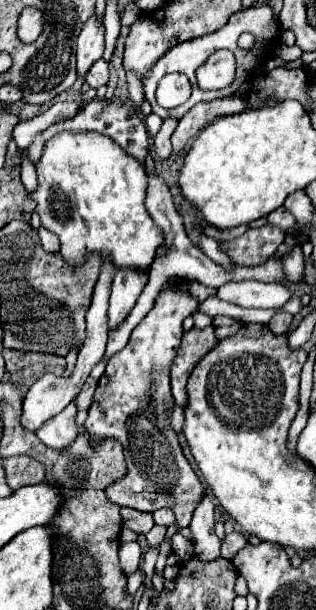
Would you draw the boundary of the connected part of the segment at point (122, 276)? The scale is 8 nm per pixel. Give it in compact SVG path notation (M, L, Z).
M118 271L112 281L112 295L108 307L108 327L114 331L136 305L138 295L142 293L146 279L136 271Z

